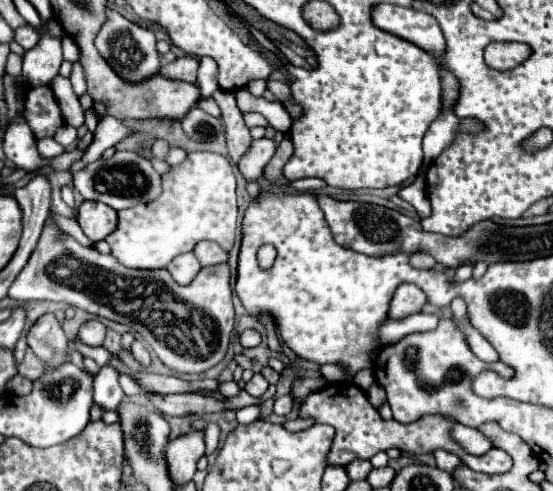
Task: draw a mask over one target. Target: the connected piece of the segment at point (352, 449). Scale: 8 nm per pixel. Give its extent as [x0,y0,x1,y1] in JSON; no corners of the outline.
[299,383,513,475]

